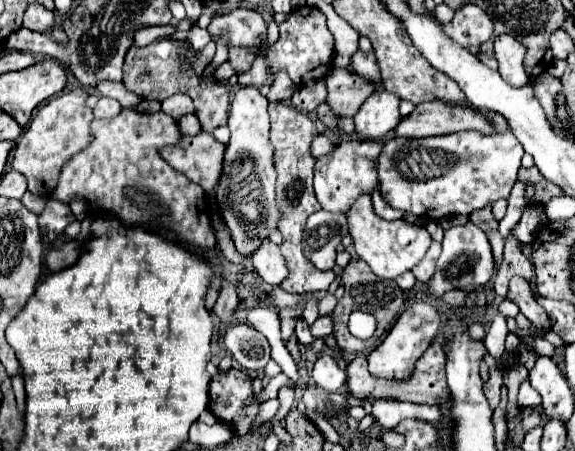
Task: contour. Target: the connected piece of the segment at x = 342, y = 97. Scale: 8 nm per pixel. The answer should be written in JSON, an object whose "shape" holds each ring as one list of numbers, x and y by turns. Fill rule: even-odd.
{"shape":[[335,68,331,76,325,78,327,84,327,104,335,116,353,118,361,104,373,94,371,82,357,76,351,68]]}

